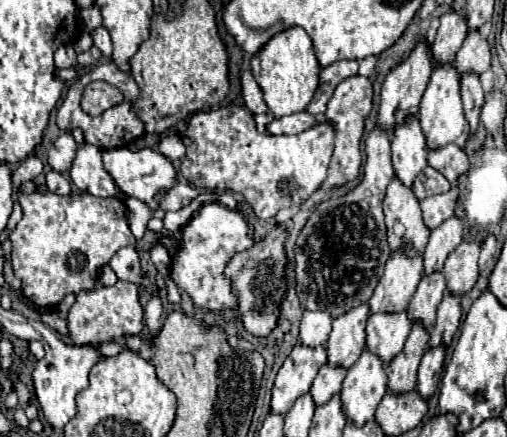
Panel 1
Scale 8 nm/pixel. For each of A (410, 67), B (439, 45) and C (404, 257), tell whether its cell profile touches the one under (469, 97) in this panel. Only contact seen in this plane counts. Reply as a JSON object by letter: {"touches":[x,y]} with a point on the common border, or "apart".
{"A":"apart","B":"apart","C":"apart"}

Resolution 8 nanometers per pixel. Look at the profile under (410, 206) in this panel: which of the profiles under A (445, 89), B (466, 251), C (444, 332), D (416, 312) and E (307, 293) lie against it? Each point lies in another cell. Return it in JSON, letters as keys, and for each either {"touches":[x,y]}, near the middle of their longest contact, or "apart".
{"A":"apart","B":"apart","C":"apart","D":"apart","E":{"touches":[383,215]}}

